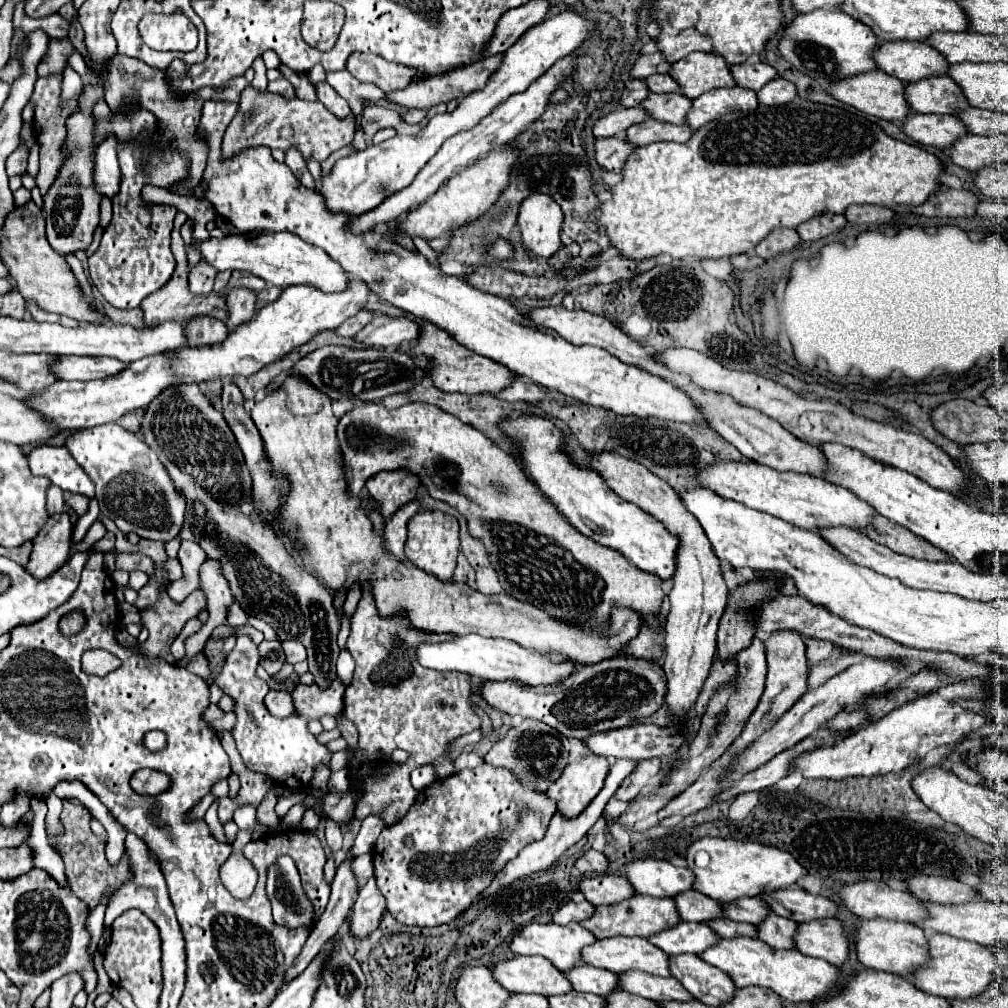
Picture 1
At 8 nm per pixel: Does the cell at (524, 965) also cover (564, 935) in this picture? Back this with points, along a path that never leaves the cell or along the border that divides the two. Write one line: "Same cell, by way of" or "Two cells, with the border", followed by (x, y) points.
Two cells, with the border (516, 955), (540, 955), (541, 957), (544, 957), (546, 960), (549, 960), (558, 970), (563, 971)

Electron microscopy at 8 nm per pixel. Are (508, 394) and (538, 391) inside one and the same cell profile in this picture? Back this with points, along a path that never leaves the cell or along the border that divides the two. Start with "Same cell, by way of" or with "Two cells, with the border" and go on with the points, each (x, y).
Same cell, by way of (523, 396)

